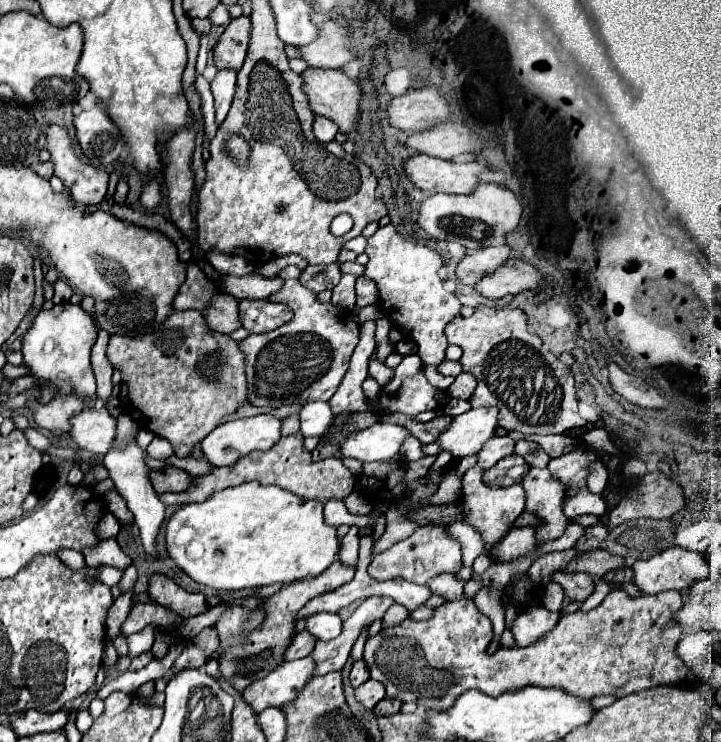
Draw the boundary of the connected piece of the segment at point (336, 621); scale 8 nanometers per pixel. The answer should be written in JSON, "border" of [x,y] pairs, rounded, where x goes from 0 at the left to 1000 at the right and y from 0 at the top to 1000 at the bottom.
{"border":[[[433,827],[424,836],[424,852],[438,863],[460,863],[474,849],[474,836],[469,827]]]}

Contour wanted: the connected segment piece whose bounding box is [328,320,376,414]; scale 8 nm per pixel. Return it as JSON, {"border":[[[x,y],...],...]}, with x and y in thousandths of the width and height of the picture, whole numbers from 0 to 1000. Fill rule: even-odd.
{"border":[[[510,431],[499,439],[499,458],[488,477],[485,496],[469,523],[469,528],[455,542],[463,558],[474,555],[502,555],[510,547],[502,516],[510,505],[510,487],[520,458],[521,433]]]}

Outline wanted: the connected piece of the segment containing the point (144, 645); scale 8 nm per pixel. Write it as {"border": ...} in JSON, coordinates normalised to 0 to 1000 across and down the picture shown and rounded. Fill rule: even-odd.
{"border":[[[208,841],[200,849],[178,857],[178,873],[180,873],[178,881],[180,881],[180,887],[186,887],[186,884],[191,884],[197,879],[208,879],[208,873],[214,868],[214,846],[216,844]]]}

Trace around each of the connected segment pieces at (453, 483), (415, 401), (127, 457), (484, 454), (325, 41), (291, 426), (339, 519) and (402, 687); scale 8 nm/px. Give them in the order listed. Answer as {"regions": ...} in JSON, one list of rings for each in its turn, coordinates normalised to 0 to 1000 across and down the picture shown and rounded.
{"regions":[[[[624,631],[613,644],[616,644],[616,647],[613,647],[607,663],[599,668],[599,679],[602,679],[602,682],[635,677],[638,663],[641,663],[641,652],[638,652],[641,647],[638,647],[638,644],[630,644],[630,631]]],[[[563,480],[549,496],[546,512],[527,528],[524,542],[516,547],[530,555],[560,555],[566,561],[577,561],[591,553],[605,553],[610,544],[602,539],[602,523],[591,507],[583,488],[583,480]]],[[[169,558],[164,563],[161,604],[155,604],[155,609],[147,612],[147,631],[153,636],[153,644],[161,652],[161,660],[178,677],[178,687],[186,693],[186,704],[194,712],[194,725],[197,725],[197,733],[200,733],[202,744],[216,747],[214,733],[216,733],[219,712],[222,712],[222,706],[227,701],[227,679],[219,674],[219,666],[214,663],[214,658],[211,658],[211,652],[205,647],[205,628],[200,625],[200,609],[186,596],[189,580],[191,580],[191,574],[189,574],[189,569],[178,558]]],[[[685,588],[660,612],[663,628],[671,631],[671,633],[682,631],[691,620],[696,620],[699,615],[705,615],[710,609],[713,609],[713,593],[707,588]]],[[[438,22],[441,54],[433,54],[427,62],[413,65],[419,81],[427,89],[438,92],[472,92],[494,73],[483,65],[483,43],[452,22]]],[[[397,561],[394,569],[391,569],[391,588],[402,588],[402,585],[411,585],[416,580],[416,569],[413,569],[413,561]]],[[[456,674],[448,685],[449,701],[455,708],[469,712],[476,706],[484,709],[494,708],[497,710],[516,710],[517,698],[526,694],[526,689],[516,689],[512,694],[497,695],[483,690],[476,675]]],[[[849,795],[838,811],[832,817],[827,817],[824,822],[818,825],[796,825],[796,827],[779,827],[774,841],[768,844],[766,852],[760,852],[757,857],[752,857],[752,863],[743,863],[741,868],[730,871],[730,873],[700,873],[693,872],[688,881],[674,881],[675,872],[685,858],[682,841],[680,836],[660,819],[657,809],[655,806],[641,806],[641,809],[630,809],[630,811],[619,811],[613,814],[610,819],[602,819],[602,830],[596,836],[585,836],[585,838],[577,838],[571,833],[563,833],[558,841],[546,844],[546,846],[530,846],[521,857],[513,857],[508,863],[508,871],[505,871],[505,884],[502,889],[508,892],[510,903],[513,903],[513,914],[516,916],[524,916],[535,925],[535,938],[538,941],[552,941],[558,946],[574,946],[580,949],[583,954],[599,954],[599,957],[619,957],[624,954],[632,941],[646,933],[646,930],[666,930],[677,938],[693,938],[699,933],[707,933],[707,930],[718,930],[718,927],[727,927],[727,925],[755,925],[755,927],[779,927],[796,938],[807,938],[807,943],[818,943],[821,938],[829,938],[829,935],[852,935],[854,941],[863,941],[863,938],[871,938],[871,935],[879,935],[879,933],[888,933],[888,930],[899,930],[899,927],[907,927],[907,925],[918,925],[918,922],[940,922],[946,916],[951,916],[951,895],[938,884],[938,868],[946,857],[946,846],[940,844],[940,838],[935,836],[935,827],[946,819],[946,803],[943,798],[915,798],[915,801],[890,801],[890,803],[871,803],[865,795]]]]}

